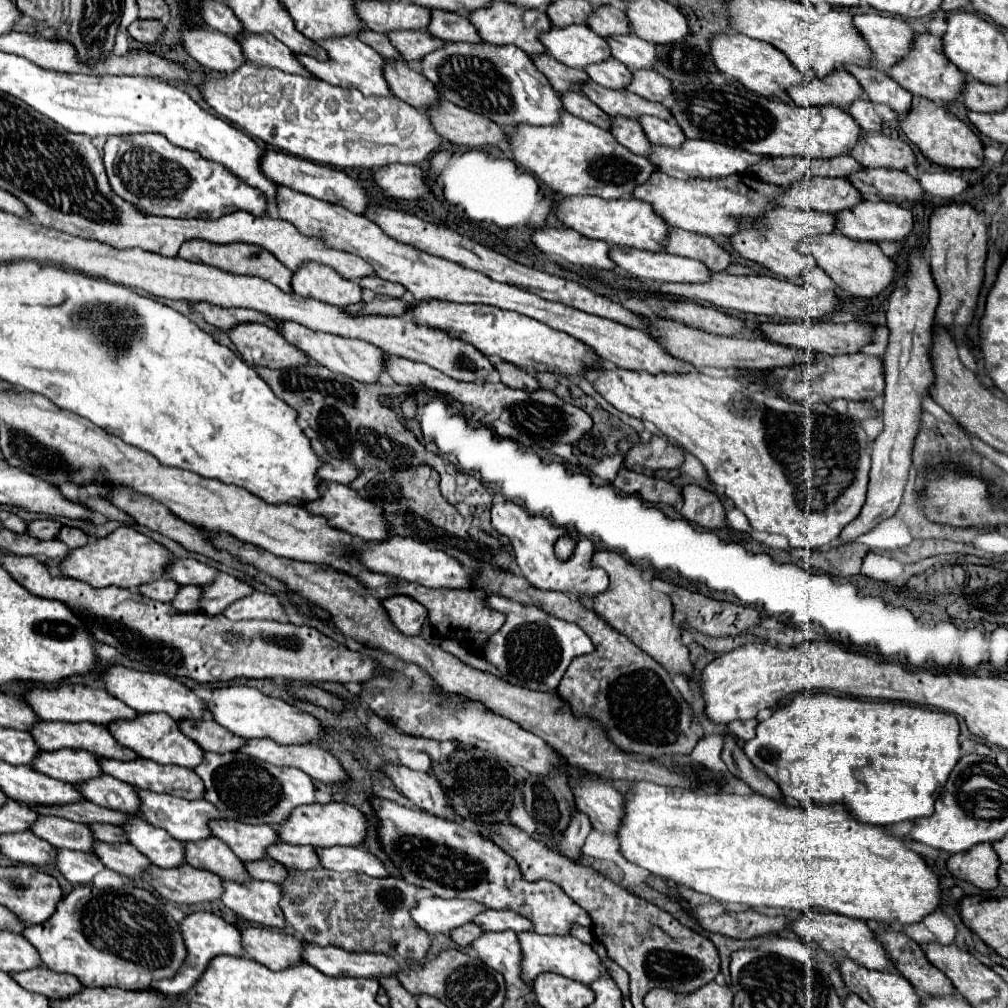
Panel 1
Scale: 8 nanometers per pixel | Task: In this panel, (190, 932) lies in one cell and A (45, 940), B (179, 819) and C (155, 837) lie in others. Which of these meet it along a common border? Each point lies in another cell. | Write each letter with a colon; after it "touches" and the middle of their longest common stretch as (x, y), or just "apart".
A: touches (184, 960)
B: apart
C: apart

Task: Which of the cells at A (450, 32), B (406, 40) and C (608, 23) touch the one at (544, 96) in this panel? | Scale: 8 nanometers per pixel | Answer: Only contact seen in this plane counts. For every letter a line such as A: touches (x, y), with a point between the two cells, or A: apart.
A: touches (464, 42)
B: touches (432, 52)
C: apart

